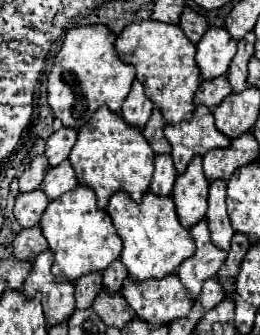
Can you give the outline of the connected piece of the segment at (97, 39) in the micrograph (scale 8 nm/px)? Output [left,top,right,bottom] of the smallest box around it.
[47,25,135,131]

